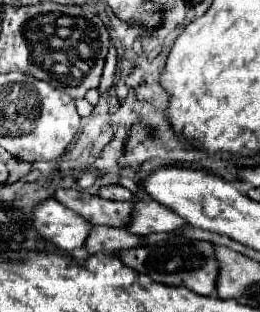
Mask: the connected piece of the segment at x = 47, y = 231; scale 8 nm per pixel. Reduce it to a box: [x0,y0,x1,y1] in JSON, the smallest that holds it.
[33,199,91,251]

